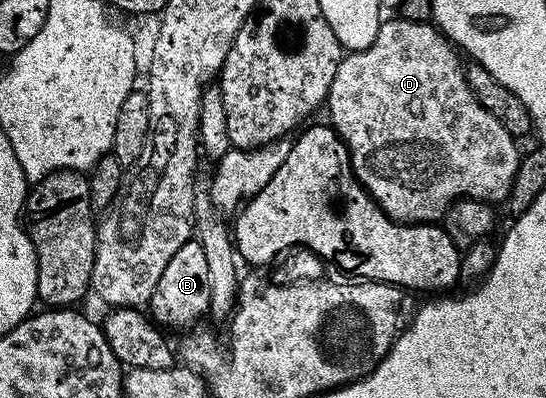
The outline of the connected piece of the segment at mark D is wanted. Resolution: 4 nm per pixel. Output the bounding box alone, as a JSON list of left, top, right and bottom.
[326,17,522,223]

